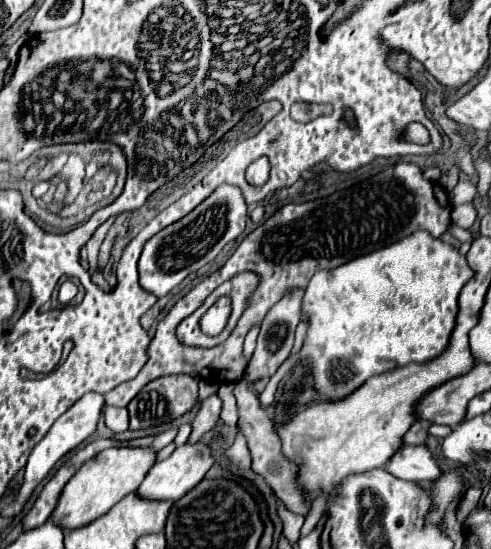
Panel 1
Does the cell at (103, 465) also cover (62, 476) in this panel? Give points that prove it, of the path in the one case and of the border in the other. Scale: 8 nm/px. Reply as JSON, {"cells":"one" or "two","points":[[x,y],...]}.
{"cells":"two","points":[[49,520],[53,509],[57,506],[61,491],[71,480],[71,477],[89,459],[98,456],[105,449],[114,447]]}

